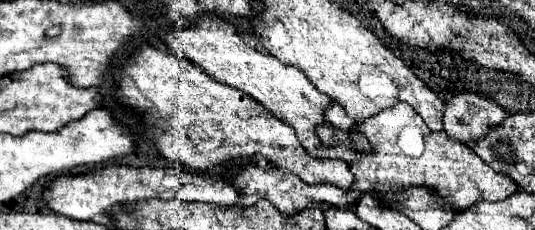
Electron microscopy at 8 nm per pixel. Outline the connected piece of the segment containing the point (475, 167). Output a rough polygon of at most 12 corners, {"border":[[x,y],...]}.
{"border":[[408,103],[358,131],[354,191],[428,187],[460,211],[518,191]]}

